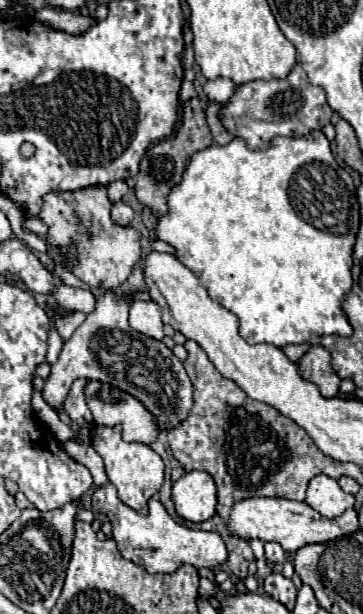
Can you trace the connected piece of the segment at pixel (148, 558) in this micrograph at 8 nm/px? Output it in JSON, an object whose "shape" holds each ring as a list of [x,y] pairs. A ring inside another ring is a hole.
{"shape":[[[107,483],[107,485],[101,485],[95,489],[95,493],[91,495],[91,507],[97,515],[107,517],[111,521],[113,539],[117,543],[119,553],[125,559],[133,561],[135,565],[141,565],[149,573],[173,573],[181,563],[213,569],[213,567],[223,565],[227,559],[227,549],[225,549],[225,543],[219,537],[219,533],[195,531],[195,529],[175,523],[157,499],[151,499],[149,513],[141,515],[141,513],[133,511],[131,507],[127,507],[117,497],[117,489],[111,483]]]}

